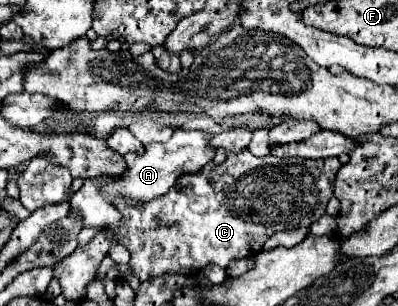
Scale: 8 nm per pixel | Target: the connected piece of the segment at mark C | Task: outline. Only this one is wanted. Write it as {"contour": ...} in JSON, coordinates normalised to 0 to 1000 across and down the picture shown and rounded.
{"contour":[[[623,487],[573,507],[573,520],[558,539],[513,539],[497,565],[477,565],[447,585],[447,598],[407,644],[377,657],[377,663],[342,663],[342,657],[322,657],[322,650],[296,650],[291,670],[302,683],[307,709],[307,742],[302,742],[302,794],[327,820],[327,879],[332,892],[352,912],[352,918],[372,918],[417,892],[457,892],[457,899],[482,899],[497,892],[503,879],[513,879],[518,866],[553,866],[553,873],[573,873],[578,853],[588,846],[608,846],[608,840],[633,840],[643,827],[653,827],[658,801],[668,794],[673,775],[683,775],[693,755],[729,755],[729,748],[754,748],[754,742],[779,742],[794,716],[804,716],[819,696],[819,663],[834,644],[839,624],[839,578],[854,552],[854,526],[844,513],[824,513],[824,520],[754,520],[754,513],[688,513],[688,507],[668,507],[668,513],[638,513]]]}

